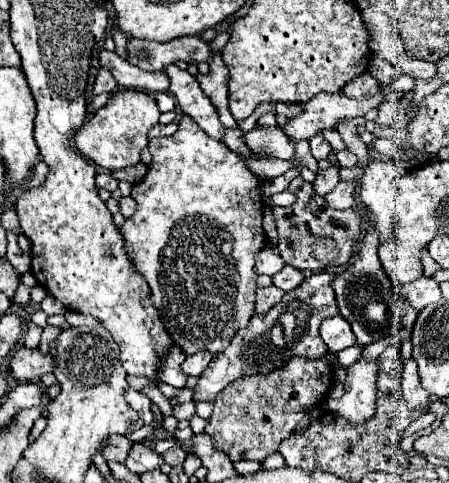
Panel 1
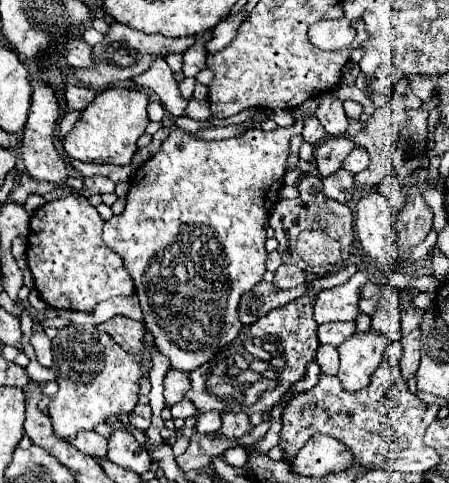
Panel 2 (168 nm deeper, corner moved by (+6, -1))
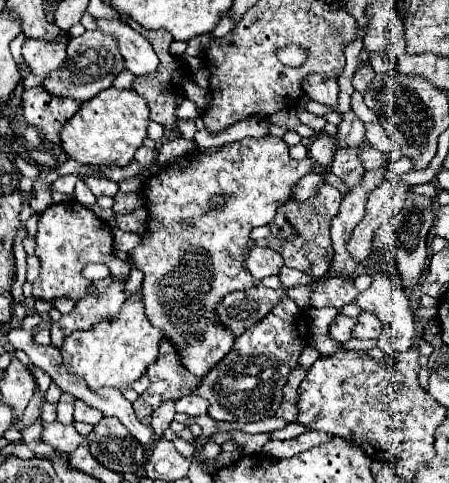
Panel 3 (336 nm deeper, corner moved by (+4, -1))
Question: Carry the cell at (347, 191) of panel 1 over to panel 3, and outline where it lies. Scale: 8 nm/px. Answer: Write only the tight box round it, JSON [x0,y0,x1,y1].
[331,147,365,187]

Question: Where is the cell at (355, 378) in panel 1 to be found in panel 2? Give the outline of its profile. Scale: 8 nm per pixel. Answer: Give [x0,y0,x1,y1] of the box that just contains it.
[337,331,387,393]

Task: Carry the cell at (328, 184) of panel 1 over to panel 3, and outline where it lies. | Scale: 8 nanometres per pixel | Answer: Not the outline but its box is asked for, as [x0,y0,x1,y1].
[337,111,365,149]

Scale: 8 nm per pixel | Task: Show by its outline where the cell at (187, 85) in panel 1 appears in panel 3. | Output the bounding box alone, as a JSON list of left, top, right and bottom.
[97,19,159,75]

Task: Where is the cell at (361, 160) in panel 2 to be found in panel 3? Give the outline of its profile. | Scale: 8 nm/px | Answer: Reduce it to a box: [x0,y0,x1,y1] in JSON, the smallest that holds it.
[361,145,393,171]

